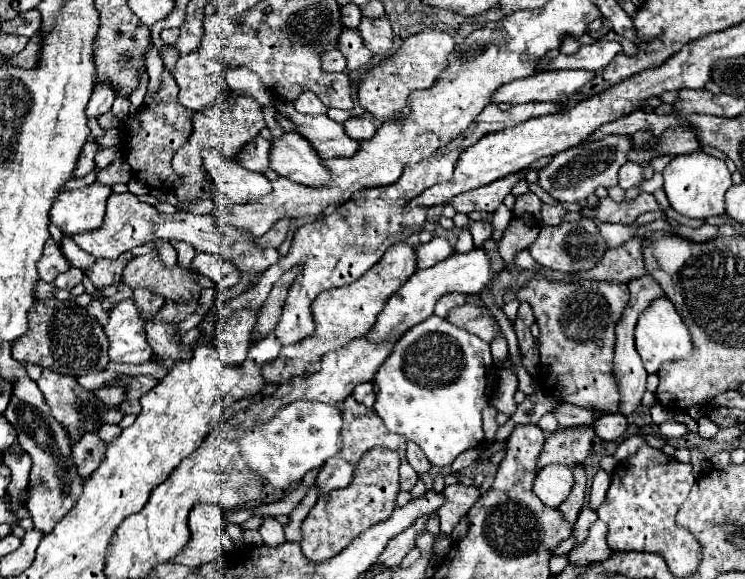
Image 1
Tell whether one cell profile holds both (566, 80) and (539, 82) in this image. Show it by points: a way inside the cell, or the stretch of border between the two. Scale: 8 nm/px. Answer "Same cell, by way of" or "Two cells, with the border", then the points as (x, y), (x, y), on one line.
Same cell, by way of (551, 77)

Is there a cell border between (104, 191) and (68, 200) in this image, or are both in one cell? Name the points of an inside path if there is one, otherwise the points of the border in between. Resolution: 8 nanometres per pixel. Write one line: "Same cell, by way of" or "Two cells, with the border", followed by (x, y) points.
Same cell, by way of (92, 199)

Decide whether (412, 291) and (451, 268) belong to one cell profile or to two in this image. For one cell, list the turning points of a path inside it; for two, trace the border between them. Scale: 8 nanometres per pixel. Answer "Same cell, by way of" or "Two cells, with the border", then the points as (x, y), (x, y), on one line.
Same cell, by way of (431, 283)

